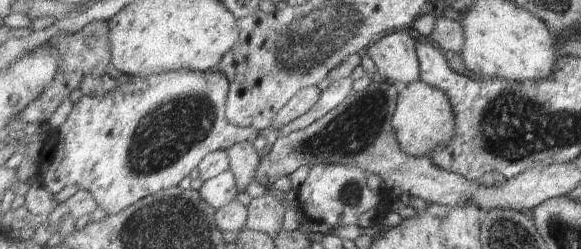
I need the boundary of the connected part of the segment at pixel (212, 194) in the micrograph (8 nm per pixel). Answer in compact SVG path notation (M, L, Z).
M230 171L221 173L213 180L208 180L199 186L201 197L212 204L217 210L222 209L225 205L238 198L237 181L235 175Z

